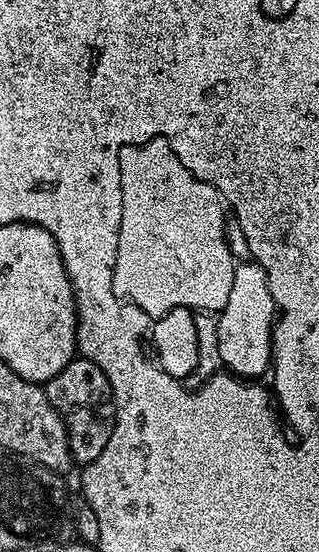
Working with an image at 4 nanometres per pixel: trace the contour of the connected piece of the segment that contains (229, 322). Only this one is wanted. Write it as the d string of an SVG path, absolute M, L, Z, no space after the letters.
M253 260L239 261L234 268L228 303L217 315L218 352L222 366L235 377L249 380L266 374L273 359L277 302L268 288L267 270Z

